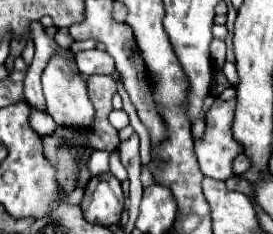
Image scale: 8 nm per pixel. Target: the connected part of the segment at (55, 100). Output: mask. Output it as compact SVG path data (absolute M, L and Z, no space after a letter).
M52 57L48 67L42 73L42 89L46 97L46 111L52 115L52 119L60 125L70 127L90 127L94 117L94 107L88 97L88 81L82 77L78 69L72 67L70 61L64 61L64 57Z

